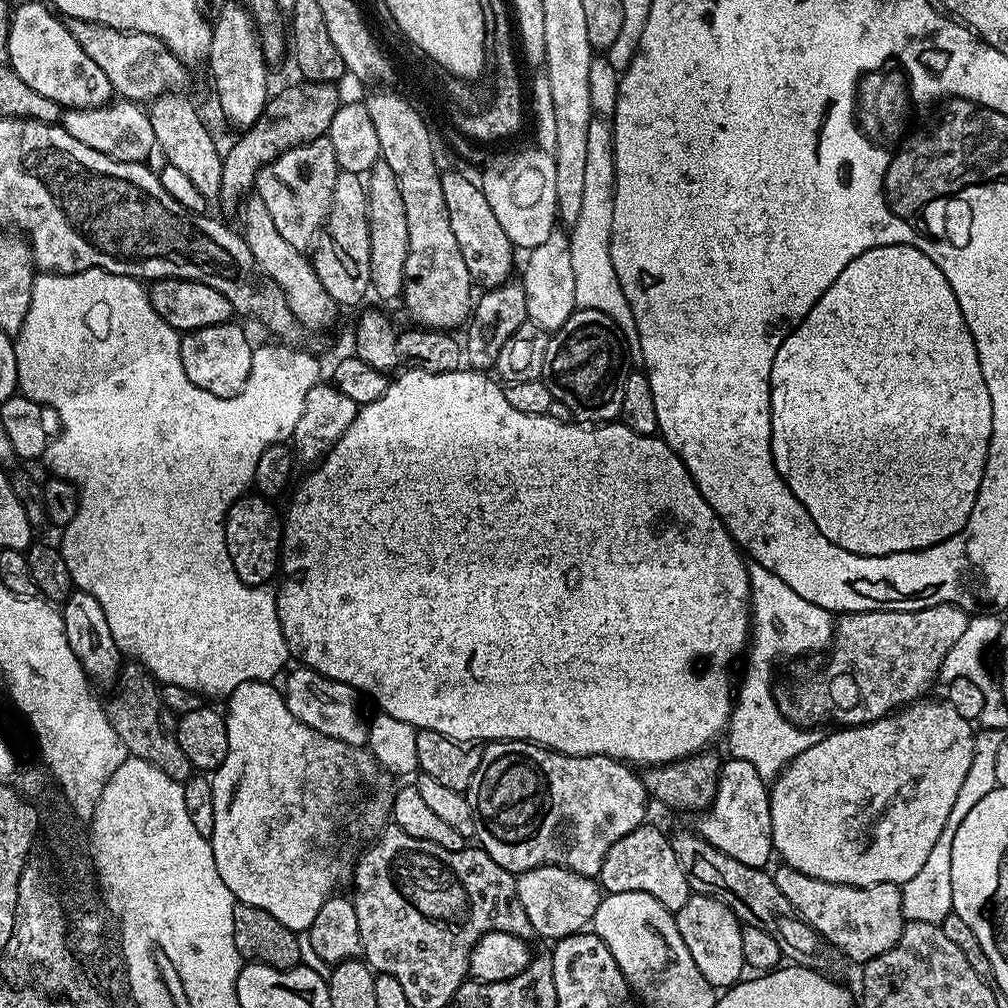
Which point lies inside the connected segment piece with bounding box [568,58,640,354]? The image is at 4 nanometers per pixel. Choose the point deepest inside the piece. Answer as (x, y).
(596, 287)

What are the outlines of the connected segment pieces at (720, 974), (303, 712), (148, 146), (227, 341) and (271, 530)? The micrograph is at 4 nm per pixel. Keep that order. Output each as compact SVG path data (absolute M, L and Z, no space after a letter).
M699 894L689 895L686 906L674 915L678 934L682 934L682 942L686 942L690 958L694 958L698 970L702 970L702 978L717 990L727 990L733 984L739 984L745 975L746 965L742 958L742 925L736 915L722 901Z
M296 666L293 672L287 673L287 677L288 681L282 690L284 701L290 714L294 714L294 718L298 718L298 722L302 722L330 738L338 738L342 742L361 746L367 745L368 720L360 713L361 697L356 689L337 680L326 678L314 669L303 666Z
M123 98L113 99L111 102L97 108L69 108L63 113L62 127L66 130L66 134L70 134L70 138L78 138L78 142L90 146L90 150L98 150L98 154L106 154L110 158L122 162L139 164L147 161L149 159L147 156L151 152L155 153L157 151L154 126L150 126L147 111L139 103Z
M236 322L206 326L183 333L180 338L180 353L182 370L186 370L186 378L190 378L194 386L218 398L234 398L249 387L254 367L254 344L252 348L247 334L236 325Z
M245 494L230 506L224 523L226 546L230 550L230 562L244 584L264 586L280 568L280 538L282 535L282 516L271 499L259 494Z

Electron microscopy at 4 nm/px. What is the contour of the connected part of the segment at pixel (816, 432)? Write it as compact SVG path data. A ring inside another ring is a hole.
M891 244L858 254L858 258L854 258L838 278L834 278L830 290L814 302L810 314L806 314L800 325L784 339L782 346L778 346L770 382L774 466L794 498L806 506L814 526L818 526L834 546L842 546L842 550L850 554L863 556L902 554L946 542L946 538L964 529L982 486L992 441L990 390L986 390L986 378L982 378L982 362L978 362L974 338L966 326L966 318L962 318L962 306L958 306L958 298L954 298L954 290L950 282L946 282L946 274L942 274L942 270L938 270L922 250L909 244Z

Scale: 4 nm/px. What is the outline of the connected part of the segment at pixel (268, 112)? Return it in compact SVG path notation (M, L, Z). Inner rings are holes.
M299 83L282 89L277 96L275 93L269 99L258 122L254 122L251 128L241 131L236 145L229 152L223 153L224 165L222 166L222 190L218 197L219 203L222 202L226 207L235 209L241 203L242 197L253 191L256 175L271 160L278 158L283 152L298 144L305 144L306 141L327 133L330 122L342 103L339 87L336 84Z

